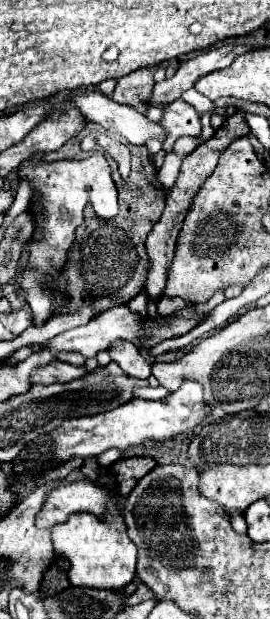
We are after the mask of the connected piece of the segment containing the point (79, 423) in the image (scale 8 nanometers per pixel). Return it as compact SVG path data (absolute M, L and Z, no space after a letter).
M186 381L178 391L170 393L168 397L160 401L144 401L144 399L132 399L112 411L92 415L92 417L78 417L64 421L52 435L54 443L46 443L38 447L40 453L48 453L50 447L54 447L54 455L58 455L58 463L68 461L74 455L80 457L90 457L90 455L100 455L110 447L116 449L126 449L130 445L138 445L146 439L168 439L174 437L186 429L196 427L204 419L204 395L202 387L194 381Z

